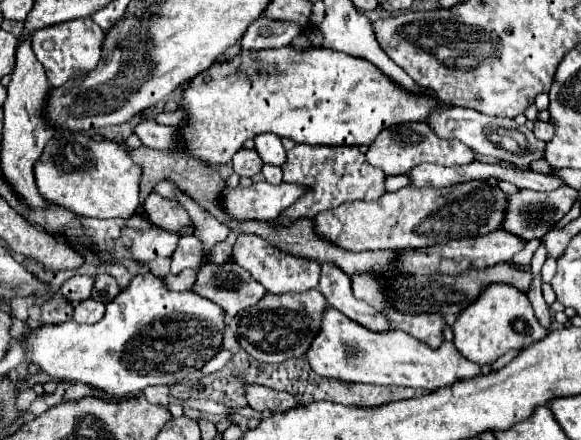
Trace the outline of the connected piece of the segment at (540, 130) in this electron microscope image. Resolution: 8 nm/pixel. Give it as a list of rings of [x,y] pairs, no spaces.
[[[537,120],[537,122],[535,122],[535,130],[533,130],[533,134],[535,134],[539,140],[543,140],[543,142],[549,142],[549,140],[553,138],[553,124]]]

